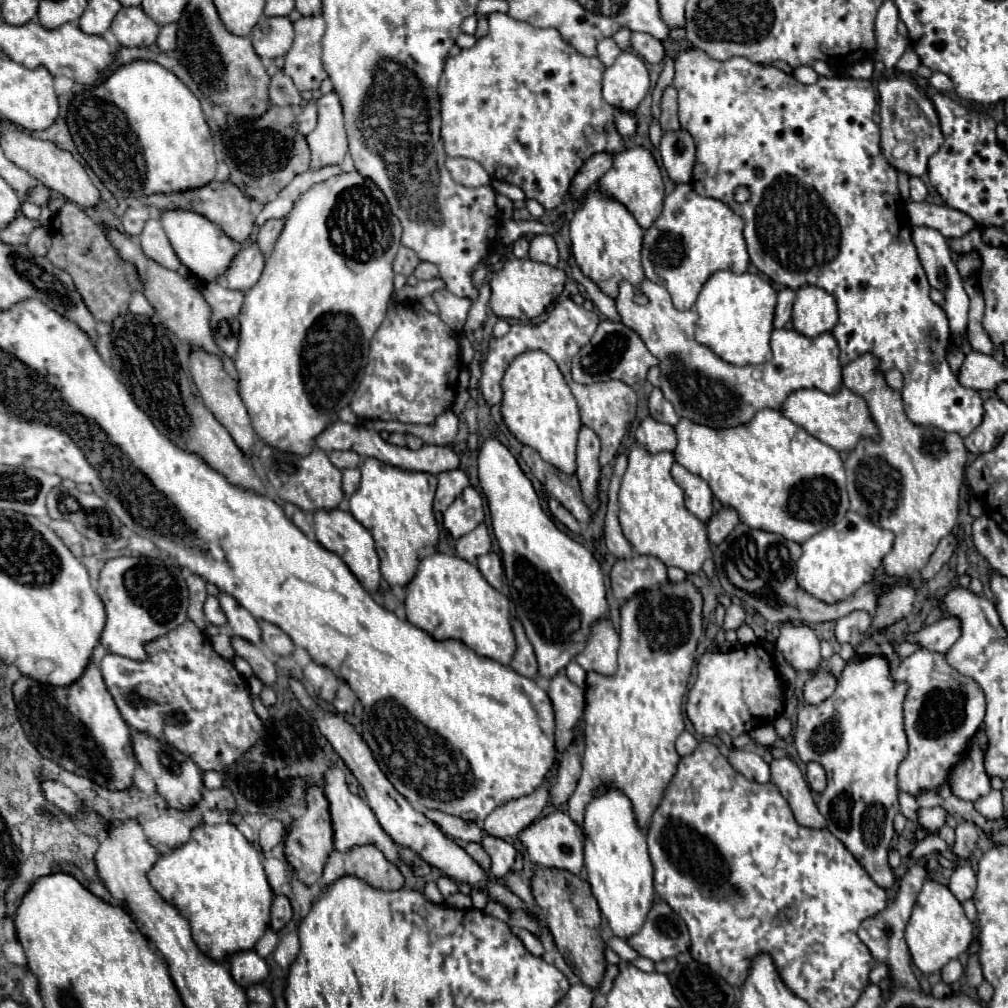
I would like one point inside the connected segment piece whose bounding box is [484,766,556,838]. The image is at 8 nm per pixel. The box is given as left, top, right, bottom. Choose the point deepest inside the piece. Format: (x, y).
(505, 822)

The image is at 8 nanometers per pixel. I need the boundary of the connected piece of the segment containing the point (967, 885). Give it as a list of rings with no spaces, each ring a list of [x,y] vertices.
[[[958,866],[952,874],[952,880],[950,880],[950,892],[960,900],[960,902],[966,902],[972,898],[974,890],[976,890],[976,874],[970,866]]]

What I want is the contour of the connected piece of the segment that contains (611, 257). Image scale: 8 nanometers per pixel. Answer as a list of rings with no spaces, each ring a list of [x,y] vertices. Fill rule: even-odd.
[[[590,190],[582,198],[580,208],[576,210],[570,222],[572,250],[578,266],[610,298],[614,298],[614,286],[618,286],[622,278],[626,278],[628,282],[642,282],[644,278],[642,264],[640,264],[642,234],[644,230],[634,220],[634,216],[626,210],[626,206],[602,194],[600,190]]]

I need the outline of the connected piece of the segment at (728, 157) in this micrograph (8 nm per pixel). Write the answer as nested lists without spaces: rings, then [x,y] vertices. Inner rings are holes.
[[[694,48],[694,50],[678,54],[676,76],[674,76],[672,84],[678,90],[680,126],[696,138],[696,146],[698,146],[694,174],[692,174],[692,188],[700,196],[710,196],[710,198],[724,202],[726,206],[732,208],[734,214],[738,214],[746,222],[744,238],[746,238],[746,244],[748,244],[750,262],[776,284],[788,286],[792,290],[800,288],[804,284],[814,284],[814,286],[824,288],[828,294],[832,294],[836,298],[836,304],[838,304],[838,322],[832,328],[832,334],[834,334],[834,338],[838,340],[838,346],[840,346],[840,364],[846,366],[862,354],[872,354],[872,356],[878,358],[878,370],[880,372],[888,372],[892,368],[900,370],[902,376],[904,376],[902,400],[904,400],[906,416],[914,424],[938,426],[946,432],[956,432],[962,438],[966,438],[982,422],[984,400],[980,398],[978,390],[964,388],[948,366],[946,354],[948,354],[950,344],[952,344],[948,318],[946,318],[946,312],[938,304],[934,304],[928,296],[930,284],[926,280],[922,264],[918,262],[918,254],[914,250],[914,242],[912,242],[912,234],[910,234],[912,226],[910,226],[910,220],[906,216],[904,200],[898,192],[898,178],[896,178],[898,172],[886,162],[882,148],[880,148],[880,128],[872,120],[874,108],[876,108],[876,94],[874,94],[870,80],[854,80],[854,78],[840,78],[838,76],[838,78],[820,78],[816,84],[806,86],[806,84],[798,82],[794,76],[790,76],[790,74],[778,70],[778,68],[754,64],[748,58],[730,58],[726,62],[718,62],[718,60],[710,58],[706,52]],[[754,168],[762,168],[764,176],[758,178]],[[736,186],[746,186],[750,190],[752,198],[746,204],[738,204],[734,200],[734,188]]]

